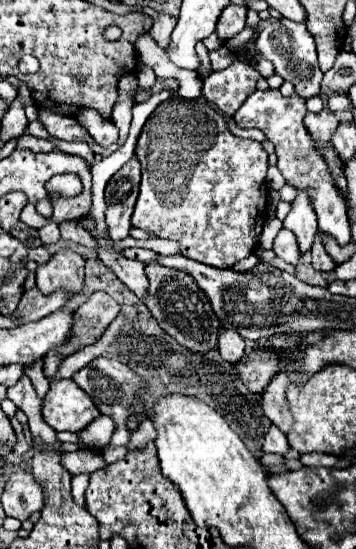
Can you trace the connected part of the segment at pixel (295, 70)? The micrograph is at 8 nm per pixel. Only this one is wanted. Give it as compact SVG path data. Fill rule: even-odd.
M280 18L276 22L268 22L266 28L260 32L258 40L256 40L256 50L258 54L262 54L264 58L268 58L276 72L294 84L296 92L302 98L310 98L320 94L320 82L322 82L322 72L318 68L318 60L316 60L316 44L312 34L306 30L304 24L298 22L290 22L288 18Z

